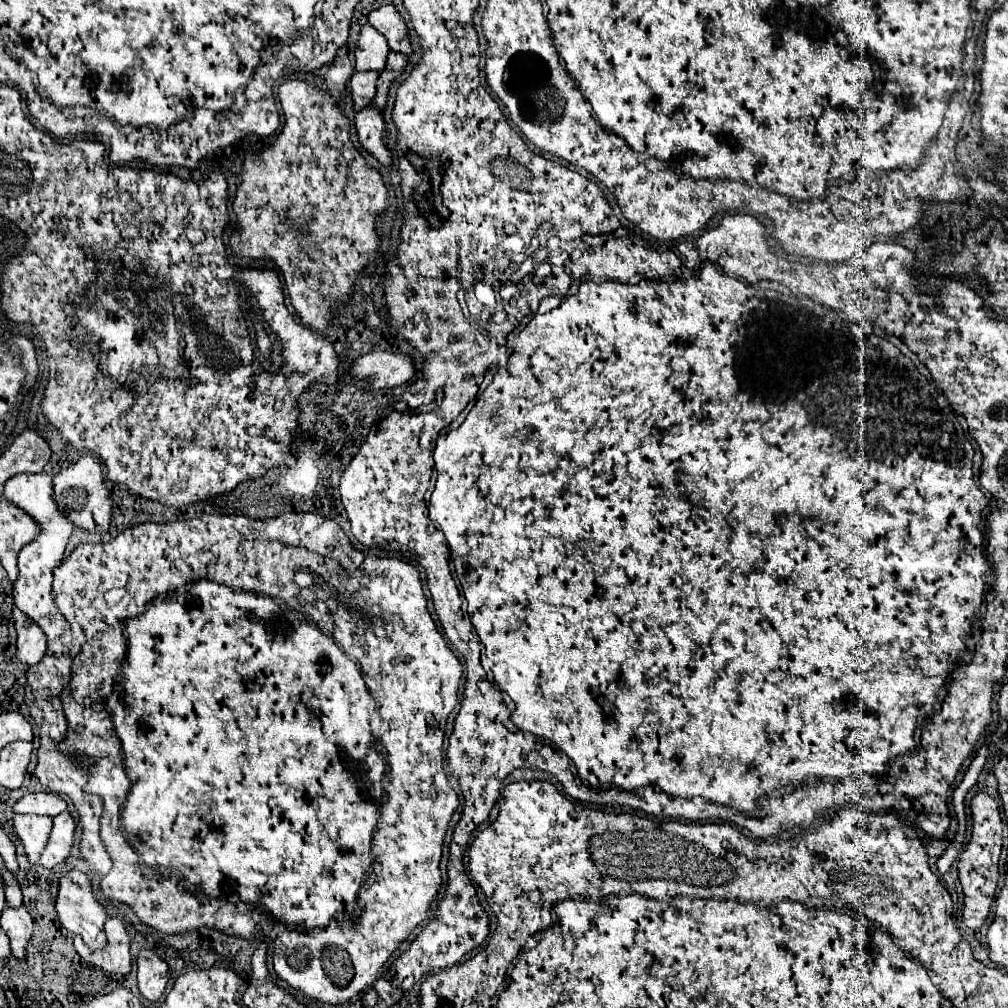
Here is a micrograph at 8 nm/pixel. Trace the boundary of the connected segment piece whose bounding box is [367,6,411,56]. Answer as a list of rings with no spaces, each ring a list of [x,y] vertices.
[[[381,6],[381,8],[373,10],[369,14],[367,22],[387,38],[389,48],[393,52],[399,52],[399,54],[405,54],[405,56],[411,54],[411,42],[409,42],[407,28],[405,28],[403,18],[395,10],[395,6]]]

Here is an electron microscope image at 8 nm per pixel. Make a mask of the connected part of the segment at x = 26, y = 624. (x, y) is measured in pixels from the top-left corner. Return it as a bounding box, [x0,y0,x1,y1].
[13,608,47,666]

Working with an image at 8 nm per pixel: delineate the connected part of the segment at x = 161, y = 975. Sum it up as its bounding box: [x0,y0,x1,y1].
[137,950,169,1002]

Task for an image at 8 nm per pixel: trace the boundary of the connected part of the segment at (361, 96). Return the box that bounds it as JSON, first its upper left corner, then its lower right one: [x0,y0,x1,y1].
[351,72,379,112]

